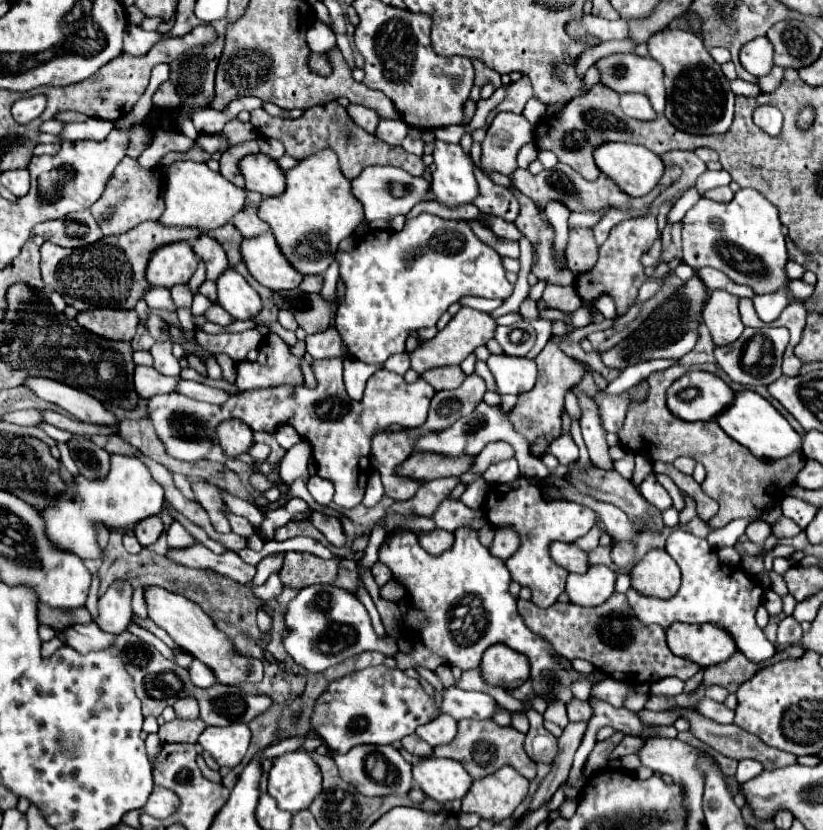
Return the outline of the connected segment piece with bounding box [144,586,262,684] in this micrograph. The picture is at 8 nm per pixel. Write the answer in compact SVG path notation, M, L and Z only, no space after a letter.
M146 586L144 588L144 598L146 598L146 606L148 606L148 618L156 626L166 630L168 636L184 652L188 652L190 656L198 658L206 666L210 666L214 670L218 682L222 682L222 684L242 684L242 682L256 684L256 682L260 682L260 678L262 678L262 662L258 658L238 656L232 650L228 638L214 626L210 616L204 614L198 604L186 600L180 594L168 592L166 588L160 588L160 586Z

